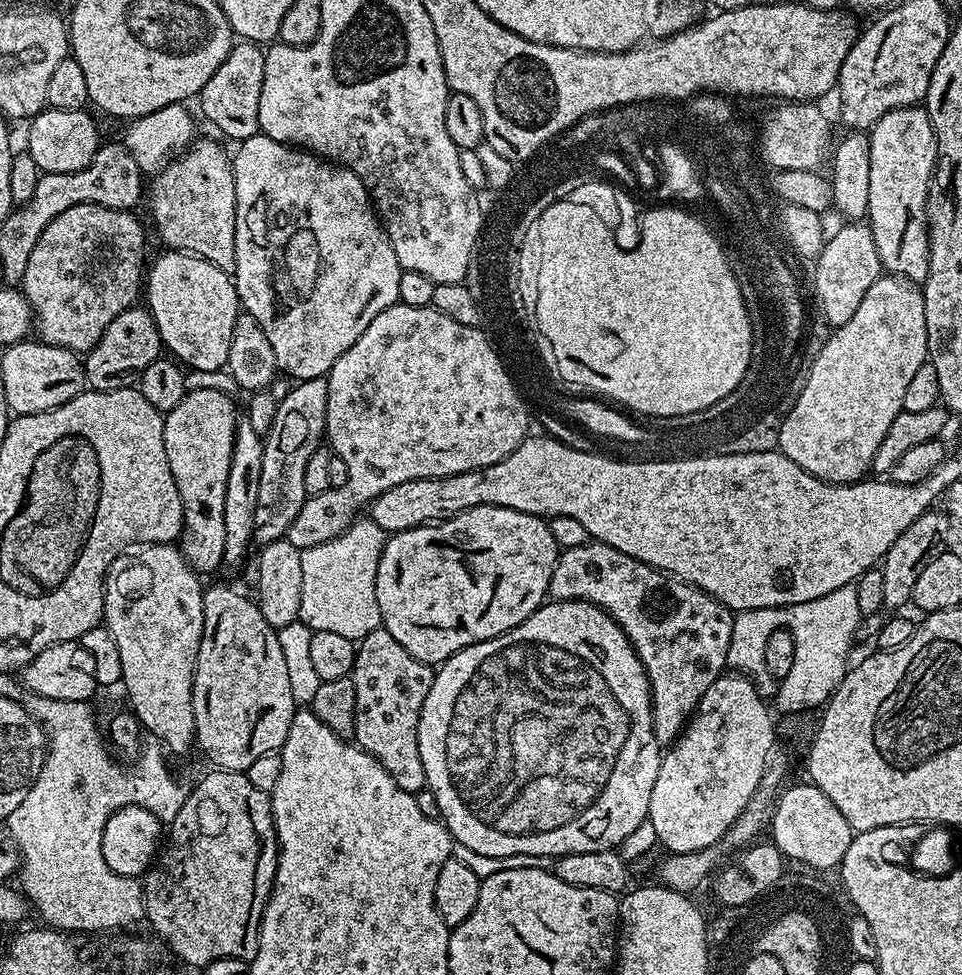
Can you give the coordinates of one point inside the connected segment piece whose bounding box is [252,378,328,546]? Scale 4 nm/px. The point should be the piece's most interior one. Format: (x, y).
(298, 431)

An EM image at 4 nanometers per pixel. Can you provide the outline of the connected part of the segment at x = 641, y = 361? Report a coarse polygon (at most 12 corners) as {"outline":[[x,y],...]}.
{"outline":[[657,206],[537,218],[536,316],[566,378],[648,418],[750,366],[725,245]]}

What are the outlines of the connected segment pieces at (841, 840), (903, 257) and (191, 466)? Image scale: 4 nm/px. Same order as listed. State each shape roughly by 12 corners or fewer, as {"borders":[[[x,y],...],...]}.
{"borders":[[[815,784],[785,787],[770,821],[785,857],[840,865],[850,822]],[[924,106],[871,128],[870,206],[885,273],[928,277],[936,139]],[[196,387],[164,416],[197,574],[224,562],[236,408]]]}

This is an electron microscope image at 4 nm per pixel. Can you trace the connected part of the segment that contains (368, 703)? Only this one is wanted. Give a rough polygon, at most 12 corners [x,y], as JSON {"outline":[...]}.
{"outline":[[383,626],[358,641],[355,743],[413,794],[433,665]]}

